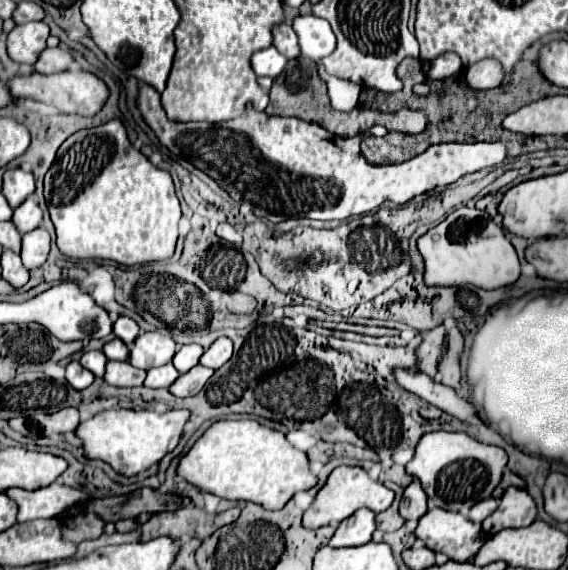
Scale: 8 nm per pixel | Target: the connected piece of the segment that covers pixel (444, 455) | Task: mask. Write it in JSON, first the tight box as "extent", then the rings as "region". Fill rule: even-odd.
{"extent":[407,431,507,515],"region":[[[431,431],[419,439],[415,455],[407,463],[407,473],[421,481],[421,487],[427,493],[429,509],[441,507],[447,511],[457,511],[467,515],[469,507],[491,497],[491,491],[501,481],[505,465],[507,465],[507,453],[501,447],[479,443],[467,433]]]}

